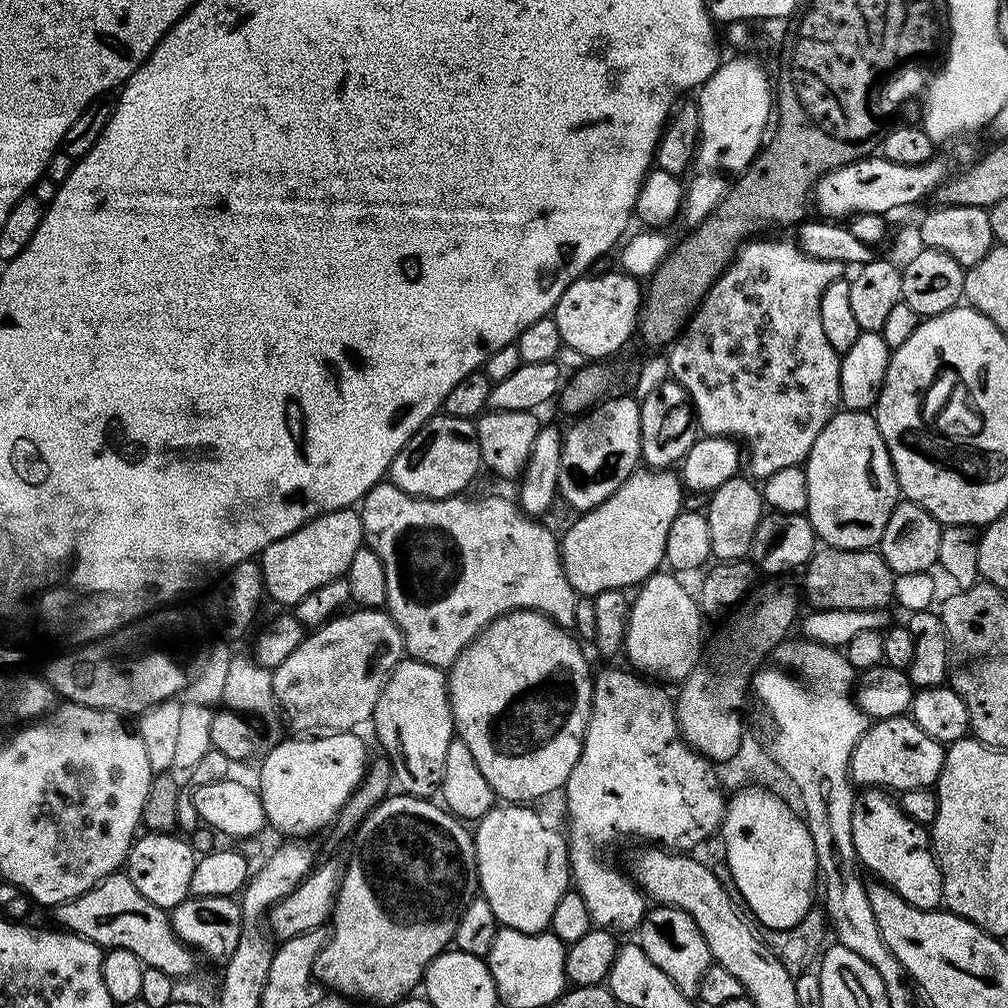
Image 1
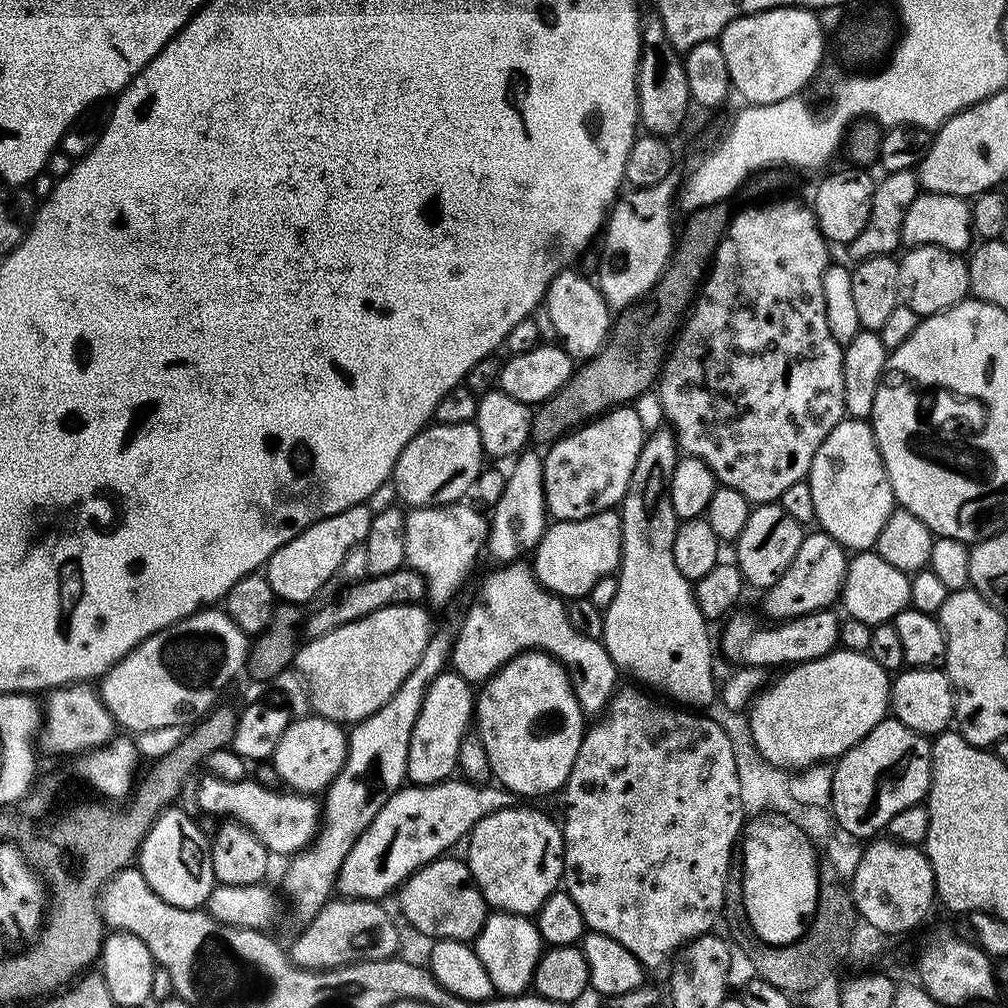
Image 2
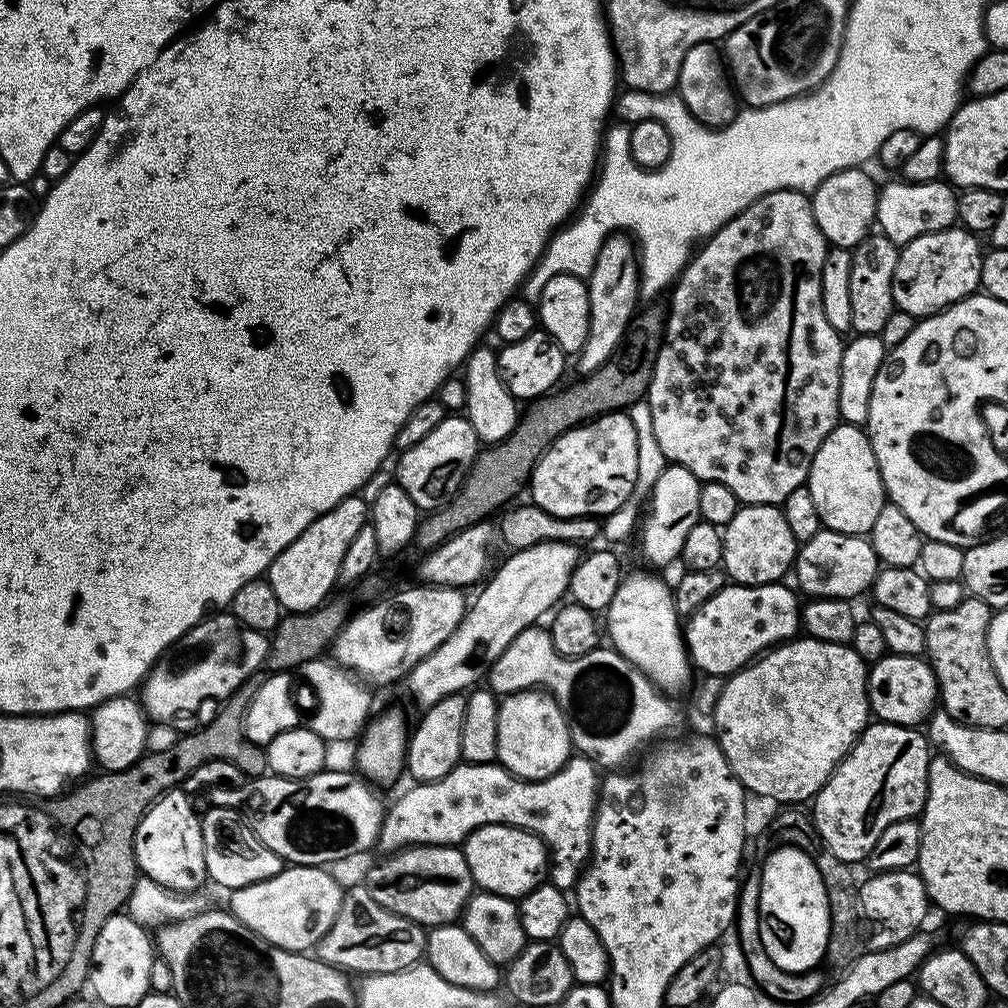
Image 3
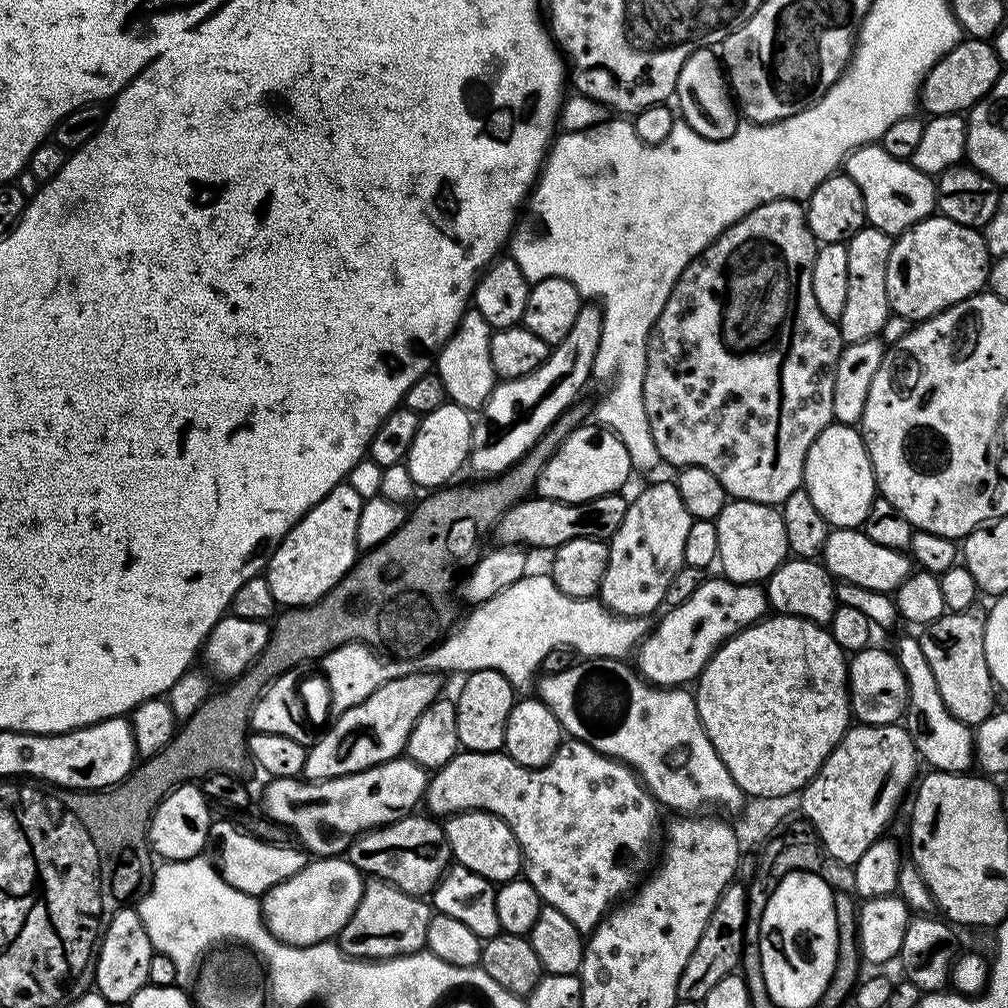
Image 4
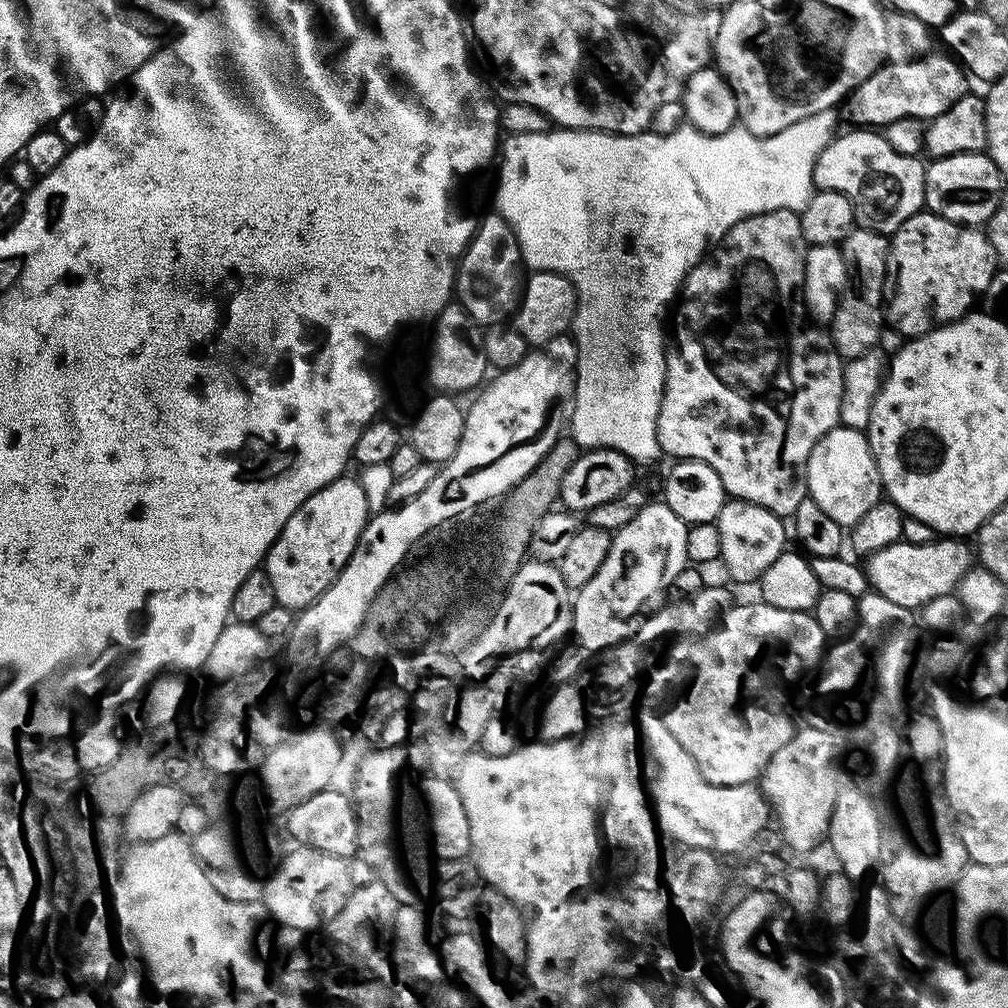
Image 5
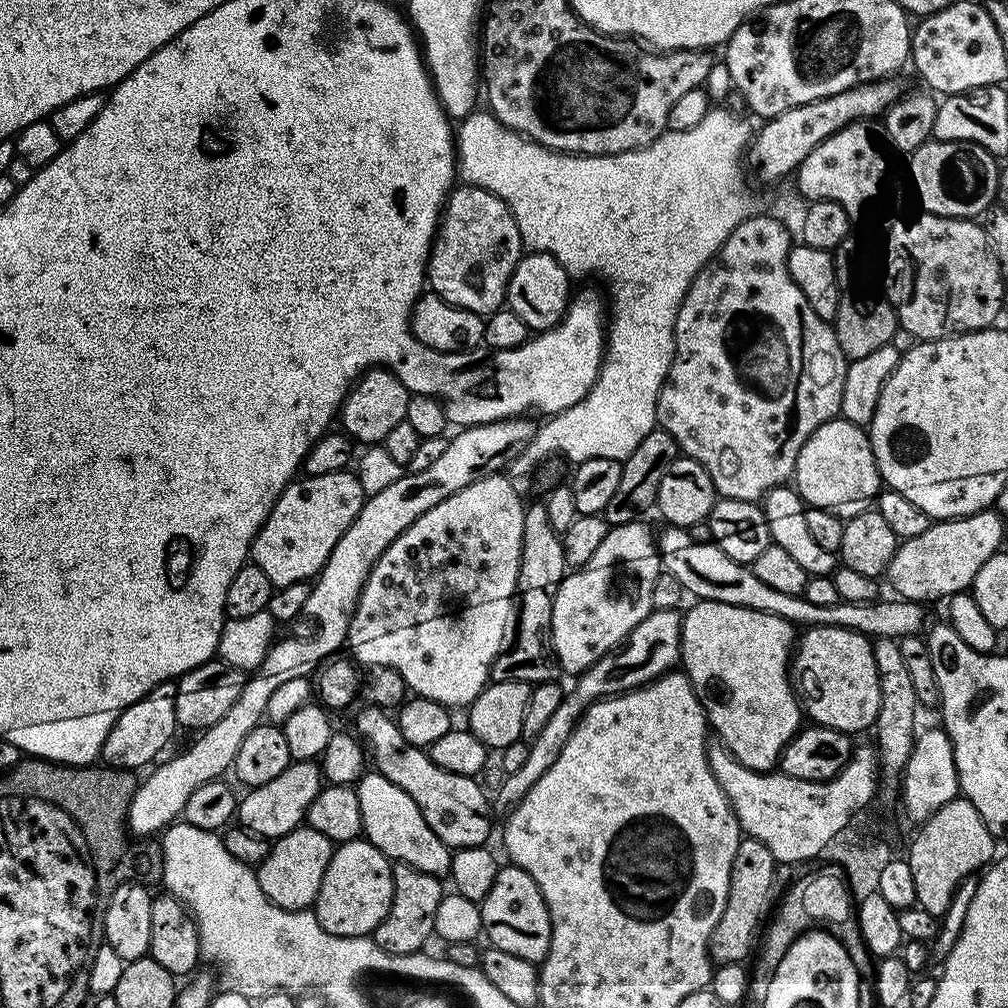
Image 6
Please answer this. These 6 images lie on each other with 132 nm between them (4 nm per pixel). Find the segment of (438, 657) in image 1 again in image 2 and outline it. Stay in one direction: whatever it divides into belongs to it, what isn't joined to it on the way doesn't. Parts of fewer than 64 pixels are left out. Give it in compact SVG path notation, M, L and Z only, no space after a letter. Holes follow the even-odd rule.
M468 502L439 506L416 506L404 518L404 563L424 578L429 605L448 604L468 580L488 538L488 520ZM513 562L495 570L480 588L480 600L469 606L460 633L455 633L451 667L468 684L480 686L520 652L547 652L568 669L568 679L585 717L599 717L618 688L618 669L608 649L600 640L586 638L586 634L578 634L570 626L567 603L540 585L531 563Z

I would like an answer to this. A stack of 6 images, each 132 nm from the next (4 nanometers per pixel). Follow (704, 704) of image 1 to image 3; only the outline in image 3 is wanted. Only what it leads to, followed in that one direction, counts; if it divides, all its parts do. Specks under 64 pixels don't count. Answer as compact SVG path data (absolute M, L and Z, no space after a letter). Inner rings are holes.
M821 530L818 534L814 534L814 538L810 538L810 542L799 545L796 553L796 563L794 565L794 577L800 583L799 591L805 592L808 598L838 598L839 600L851 601L852 596L856 596L859 592L866 593L873 587L877 573L880 572L882 565L876 559L876 552L872 549L871 539L864 536L851 536L850 534L842 534L841 532L829 532Z

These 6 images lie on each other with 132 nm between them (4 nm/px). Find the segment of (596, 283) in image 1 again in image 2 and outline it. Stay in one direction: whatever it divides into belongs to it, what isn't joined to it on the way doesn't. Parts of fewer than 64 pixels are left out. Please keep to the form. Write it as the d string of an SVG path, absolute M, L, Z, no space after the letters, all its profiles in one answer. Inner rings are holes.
M576 270L559 272L550 282L546 308L548 304L548 320L556 331L555 339L565 348L569 356L583 362L595 356L609 339L610 309L599 287L593 281L591 284L586 277L572 271Z

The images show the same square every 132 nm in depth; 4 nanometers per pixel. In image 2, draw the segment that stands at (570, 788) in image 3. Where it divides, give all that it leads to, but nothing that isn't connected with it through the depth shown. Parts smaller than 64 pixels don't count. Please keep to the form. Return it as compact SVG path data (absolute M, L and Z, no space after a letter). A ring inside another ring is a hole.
M449 778L436 784L399 788L346 854L335 887L344 898L383 901L387 892L395 893L413 872L431 860L441 859L447 853L444 851L460 839L461 843L482 818L513 804L513 793L492 782L474 784L463 778Z

